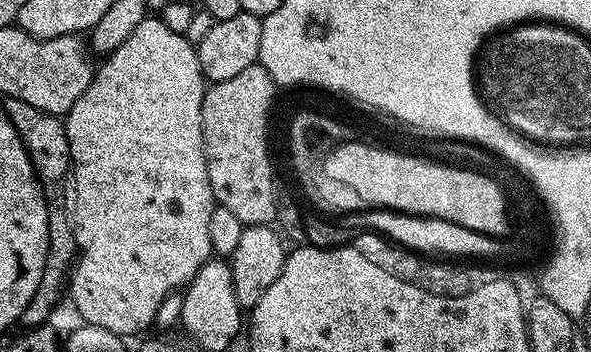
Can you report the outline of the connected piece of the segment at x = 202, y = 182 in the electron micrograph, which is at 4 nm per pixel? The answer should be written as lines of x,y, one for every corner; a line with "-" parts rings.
146,16
141,21
139,28
135,28
135,32
131,32
131,36
127,36
127,40
123,40
123,44
119,44
119,48
115,48
115,52
108,55
104,59
105,62
96,67
91,84
87,88
87,92
83,92
83,96
79,96
79,100
75,100
75,104
69,110
68,114
64,115
63,121
67,128
67,144
71,144
71,197
73,200
73,235
77,241
77,248
80,251
79,257
76,259
75,265
71,271
71,277
67,283
68,297
73,297
73,306
81,313
80,321
82,323
98,326
99,328
107,328
107,332
115,332
122,336
130,336
129,334
137,334
140,330
145,330
157,318
157,313
161,310
161,305
165,302
165,297
168,294
173,294
180,291
182,288
189,285
193,281
195,272
199,272
199,268
203,268
203,264
208,262
213,249
211,248
211,212
215,205
213,193
211,192
211,184
209,183
209,173
207,172
207,158
205,157
205,145
203,144
203,124
201,123
201,113
203,112
203,96
207,89
207,79
201,73
201,65
197,59
197,47
190,42
184,34
176,34
171,32
171,28
167,28
167,24
163,24
160,17

